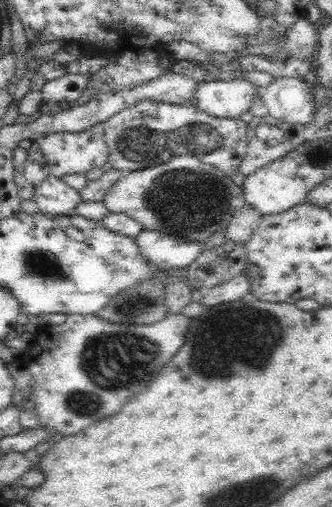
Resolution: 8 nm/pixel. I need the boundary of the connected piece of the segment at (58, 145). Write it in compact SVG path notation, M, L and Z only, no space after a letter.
M104 123L92 125L90 128L78 133L49 132L35 140L40 154L49 164L51 175L61 179L62 176L70 174L85 175L92 168L101 167L106 164L109 157L109 150L104 140Z

